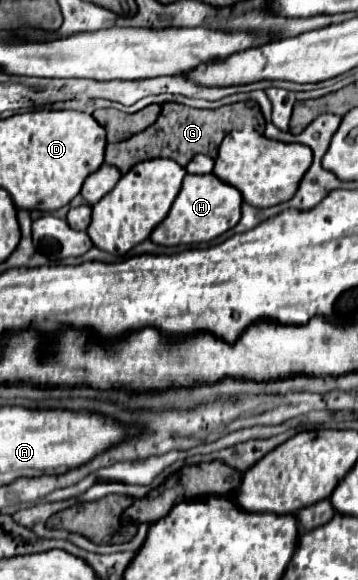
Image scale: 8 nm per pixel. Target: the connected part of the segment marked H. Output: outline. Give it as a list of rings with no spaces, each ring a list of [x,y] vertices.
[[[187,174],[181,186],[181,192],[177,194],[167,218],[151,232],[151,240],[161,246],[209,242],[237,226],[241,218],[241,204],[243,204],[243,198],[239,190],[219,180],[215,174],[203,174],[203,176]]]

